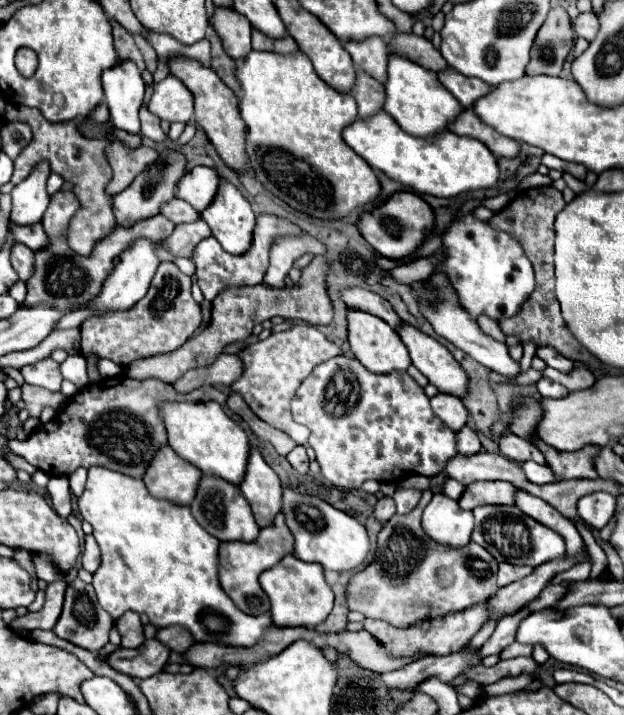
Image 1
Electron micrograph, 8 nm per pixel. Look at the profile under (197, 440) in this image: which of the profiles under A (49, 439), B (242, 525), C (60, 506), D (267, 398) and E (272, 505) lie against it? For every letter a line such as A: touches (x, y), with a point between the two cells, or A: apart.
A: touches (188, 402)
B: touches (222, 479)
C: apart
D: apart
E: touches (246, 467)

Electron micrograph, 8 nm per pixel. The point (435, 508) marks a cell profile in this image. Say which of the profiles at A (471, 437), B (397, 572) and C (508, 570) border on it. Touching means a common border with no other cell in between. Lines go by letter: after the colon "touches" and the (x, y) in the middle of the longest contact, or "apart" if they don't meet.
A: apart
B: touches (435, 540)
C: apart

